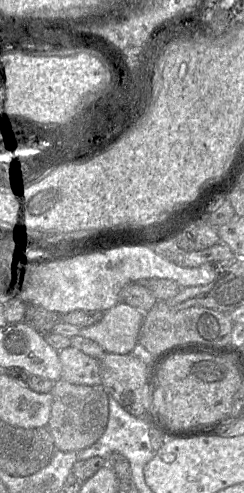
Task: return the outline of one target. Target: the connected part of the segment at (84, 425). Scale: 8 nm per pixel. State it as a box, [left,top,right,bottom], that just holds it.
[47,379,109,452]

